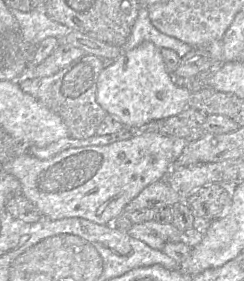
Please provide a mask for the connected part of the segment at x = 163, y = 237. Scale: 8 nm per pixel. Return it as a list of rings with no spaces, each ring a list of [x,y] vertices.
[[[154,220],[133,225],[127,234],[149,247],[162,251],[166,243],[180,242],[180,234],[172,224],[159,224]]]

